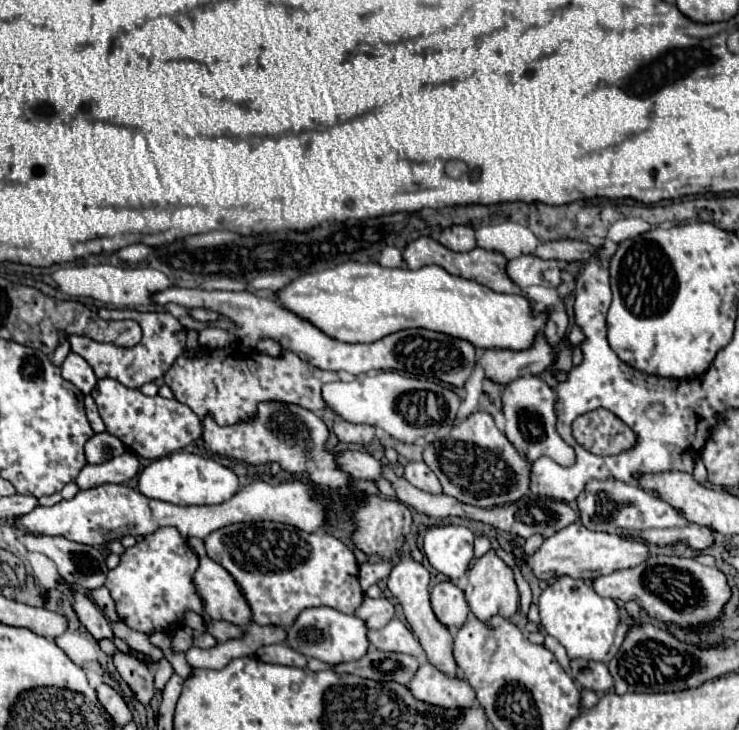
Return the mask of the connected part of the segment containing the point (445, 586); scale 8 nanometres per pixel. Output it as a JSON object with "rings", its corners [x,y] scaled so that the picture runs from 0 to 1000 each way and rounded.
{"rings":[[[610,796],[594,799],[583,807],[583,832],[591,848],[613,864],[624,859],[624,853],[629,853],[635,842],[635,832],[627,818],[627,810]]]}

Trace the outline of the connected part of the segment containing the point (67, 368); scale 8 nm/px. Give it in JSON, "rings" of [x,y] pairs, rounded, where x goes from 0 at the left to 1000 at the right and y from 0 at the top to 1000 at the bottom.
{"rings":[[[104,484],[91,486],[91,492],[83,500],[83,511],[85,511],[85,519],[96,522],[99,527],[104,527],[104,533],[110,533],[112,541],[120,541],[126,536],[129,525],[131,525],[131,516],[129,516],[126,505]]]}

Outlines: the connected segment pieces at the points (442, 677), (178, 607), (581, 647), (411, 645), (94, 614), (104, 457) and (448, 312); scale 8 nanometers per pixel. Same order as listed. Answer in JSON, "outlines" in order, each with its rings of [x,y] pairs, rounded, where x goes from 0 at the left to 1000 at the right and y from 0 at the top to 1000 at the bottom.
{"outlines":[[[[572,908],[553,936],[553,947],[572,963],[602,971],[635,971],[643,960],[643,947],[632,933],[610,930],[583,908]]],[[[215,722],[210,730],[196,733],[194,741],[169,752],[161,774],[145,785],[142,804],[147,807],[156,823],[158,842],[172,853],[172,859],[177,859],[180,864],[191,864],[196,870],[207,870],[210,864],[229,864],[234,859],[242,859],[250,851],[253,837],[275,840],[275,826],[261,799],[261,785],[267,782],[267,777],[269,777],[269,766],[256,752],[253,738],[237,722]]],[[[759,790],[737,804],[729,818],[729,840],[732,859],[740,870],[748,870],[765,889],[770,903],[802,903],[813,908],[824,908],[827,900],[838,892],[846,870],[862,851],[848,840],[835,834],[829,821],[811,818],[792,796]]],[[[529,848],[518,862],[499,864],[499,878],[516,889],[516,892],[537,892],[537,895],[551,895],[564,903],[572,900],[572,889],[567,875],[556,867],[556,862],[540,851]]],[[[93,801],[93,807],[99,810],[99,834],[101,834],[107,851],[118,859],[118,864],[129,875],[139,875],[139,873],[150,875],[153,867],[150,867],[150,859],[147,859],[142,840],[118,815],[112,815],[104,804]]],[[[131,593],[126,596],[118,607],[115,607],[115,623],[118,623],[118,634],[129,637],[129,634],[142,634],[150,626],[166,623],[172,618],[172,612],[153,596],[147,593]]],[[[472,358],[399,382],[383,399],[378,399],[378,412],[391,426],[407,432],[410,437],[418,437],[426,448],[440,453],[445,462],[453,462],[456,467],[467,467],[467,470],[505,470],[510,464],[518,464],[521,459],[529,459],[532,453],[572,448],[618,464],[629,464],[640,470],[640,475],[651,475],[651,478],[710,481],[721,475],[727,459],[737,451],[737,442],[743,437],[740,426],[724,432],[719,412],[708,404],[670,401],[662,393],[648,390],[645,385],[608,377],[594,363],[578,363],[559,371],[559,368],[524,368],[510,360]]]]}

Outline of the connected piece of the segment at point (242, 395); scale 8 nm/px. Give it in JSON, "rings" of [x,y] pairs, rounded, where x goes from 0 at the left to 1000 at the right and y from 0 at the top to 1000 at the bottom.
{"rings":[[[253,453],[250,481],[237,492],[221,519],[234,536],[237,547],[256,555],[269,574],[277,574],[277,568],[288,568],[288,577],[299,582],[348,574],[348,555],[364,549],[396,552],[429,566],[434,560],[442,560],[434,530],[440,525],[459,522],[456,511],[437,508],[405,492],[396,481],[388,478],[378,489],[356,486],[326,473],[275,478],[267,470],[267,453]]]}

